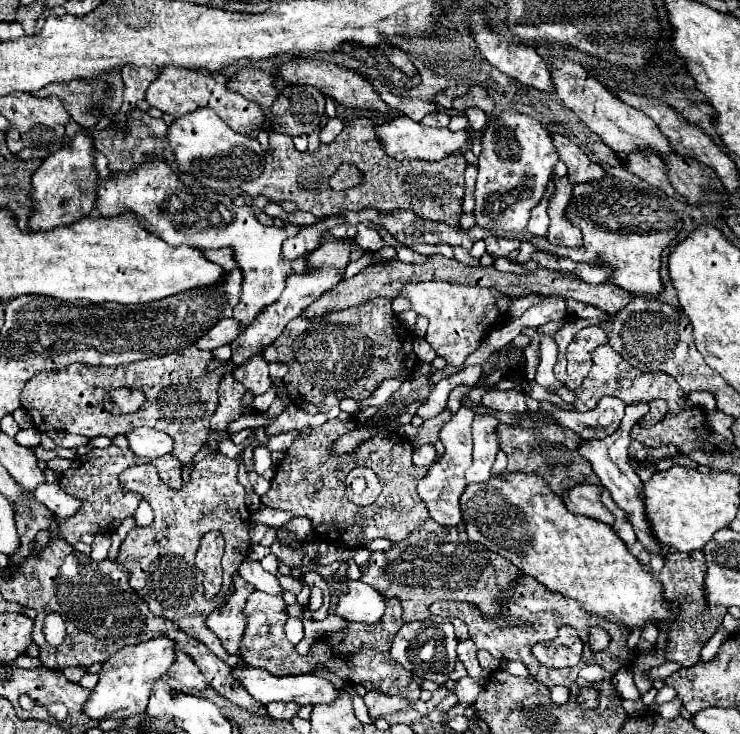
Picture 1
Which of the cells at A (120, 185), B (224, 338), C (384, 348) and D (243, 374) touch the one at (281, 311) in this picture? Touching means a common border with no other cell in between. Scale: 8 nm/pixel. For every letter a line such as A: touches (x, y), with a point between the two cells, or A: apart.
A: touches (281, 291)
B: touches (236, 339)
C: touches (272, 343)
D: touches (248, 359)

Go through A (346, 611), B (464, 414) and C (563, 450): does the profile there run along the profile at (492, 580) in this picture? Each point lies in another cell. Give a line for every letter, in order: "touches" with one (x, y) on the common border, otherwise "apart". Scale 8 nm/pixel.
A: touches (380, 593)
B: touches (442, 524)
C: apart

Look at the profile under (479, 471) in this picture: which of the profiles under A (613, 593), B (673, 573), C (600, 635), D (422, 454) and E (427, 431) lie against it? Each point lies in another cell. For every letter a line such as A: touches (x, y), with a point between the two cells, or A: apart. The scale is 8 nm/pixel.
A: touches (481, 481)
B: apart
C: apart
D: apart
E: apart

